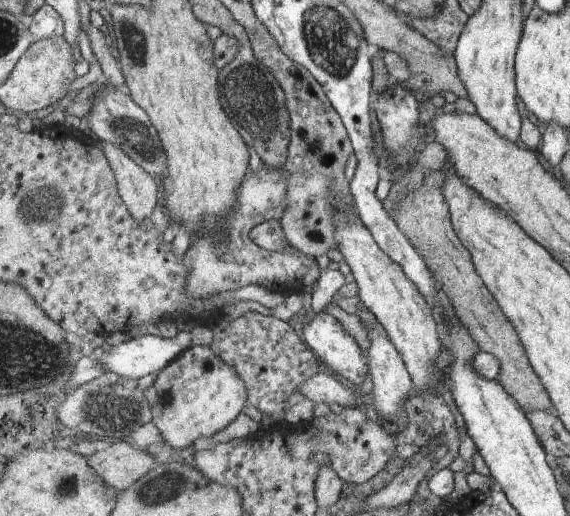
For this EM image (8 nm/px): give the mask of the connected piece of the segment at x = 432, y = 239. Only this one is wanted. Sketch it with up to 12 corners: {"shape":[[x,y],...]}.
{"shape":[[446,175],[396,222],[498,380],[526,412],[553,405],[513,321],[454,230]]}

